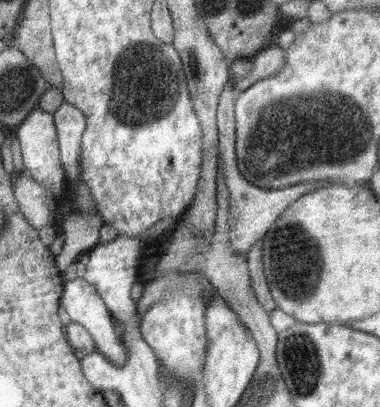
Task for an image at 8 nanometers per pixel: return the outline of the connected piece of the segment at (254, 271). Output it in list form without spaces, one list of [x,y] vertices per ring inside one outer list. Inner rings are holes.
[[[262,238],[247,252],[249,274],[251,276],[252,288],[258,302],[266,309],[269,315],[276,310],[276,301],[272,298],[271,290],[264,272],[264,258],[262,254]]]

